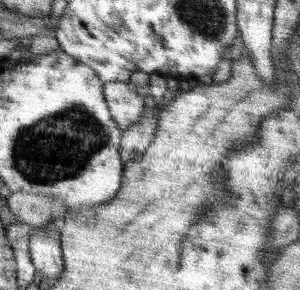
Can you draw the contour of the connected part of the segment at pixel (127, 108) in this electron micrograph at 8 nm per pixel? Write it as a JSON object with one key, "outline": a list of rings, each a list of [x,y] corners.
{"outline":[[[105,82],[104,94],[108,108],[121,131],[129,129],[147,109],[141,95],[129,89],[127,82]]]}

